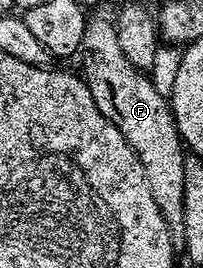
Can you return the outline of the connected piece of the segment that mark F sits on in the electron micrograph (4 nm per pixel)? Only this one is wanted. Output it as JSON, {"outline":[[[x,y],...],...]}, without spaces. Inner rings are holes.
{"outline":[[[89,16],[87,18],[82,46],[82,58],[84,57],[82,76],[88,85],[90,95],[94,95],[94,103],[98,103],[98,111],[102,111],[102,115],[106,115],[106,119],[110,119],[110,123],[114,123],[114,127],[118,127],[118,131],[122,131],[126,143],[130,143],[130,147],[138,155],[144,168],[146,183],[150,187],[150,195],[154,199],[154,203],[158,203],[158,211],[162,215],[162,219],[166,219],[168,229],[172,232],[173,246],[180,247],[185,244],[184,159],[186,149],[181,142],[169,98],[157,88],[155,80],[149,74],[147,77],[136,66],[138,64],[131,56],[123,53],[117,28],[117,22],[112,22],[108,17]]]}

